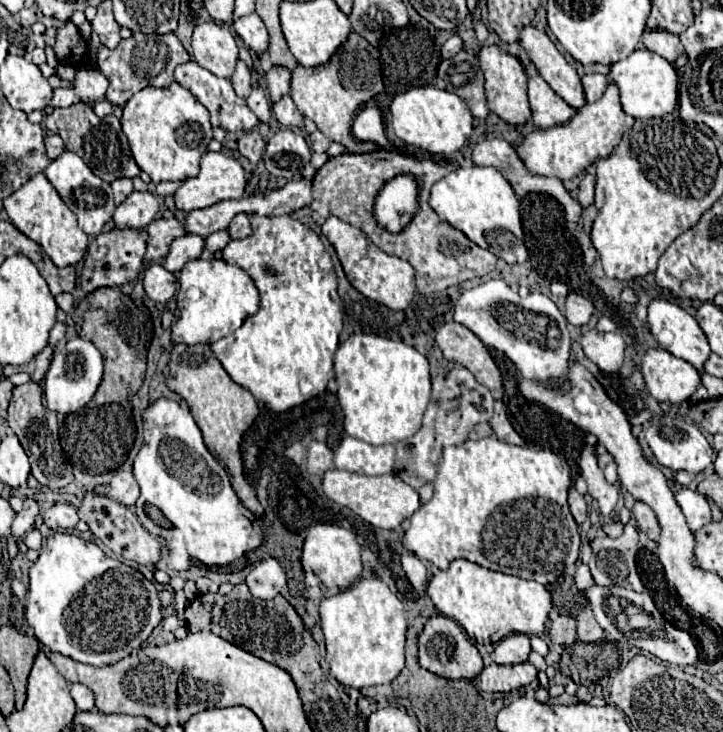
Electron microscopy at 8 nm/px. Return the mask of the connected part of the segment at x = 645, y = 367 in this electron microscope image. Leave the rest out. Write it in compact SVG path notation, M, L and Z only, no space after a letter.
M661 347L649 349L641 359L641 371L647 383L647 391L653 399L665 403L683 403L701 385L699 373L687 361L667 353Z

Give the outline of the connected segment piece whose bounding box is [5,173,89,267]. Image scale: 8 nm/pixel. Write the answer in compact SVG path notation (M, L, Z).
M43 173L31 177L27 185L23 185L19 191L9 195L5 199L5 211L9 215L9 221L31 241L39 243L57 267L77 265L85 257L89 239L83 233L83 229L79 229L75 213L67 209L63 199L59 197L59 193L55 193L55 189L51 189L51 183Z

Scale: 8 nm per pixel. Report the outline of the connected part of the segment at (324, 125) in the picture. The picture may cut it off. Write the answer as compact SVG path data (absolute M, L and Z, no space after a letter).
M355 31L335 51L335 55L321 67L297 67L291 73L291 99L301 115L309 117L317 129L331 141L345 145L351 153L369 153L377 150L375 143L357 141L351 135L351 123L361 103L383 91L383 79L379 69L379 51Z

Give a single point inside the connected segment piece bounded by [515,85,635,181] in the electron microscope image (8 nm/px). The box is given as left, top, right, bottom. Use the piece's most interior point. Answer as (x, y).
(565, 151)

